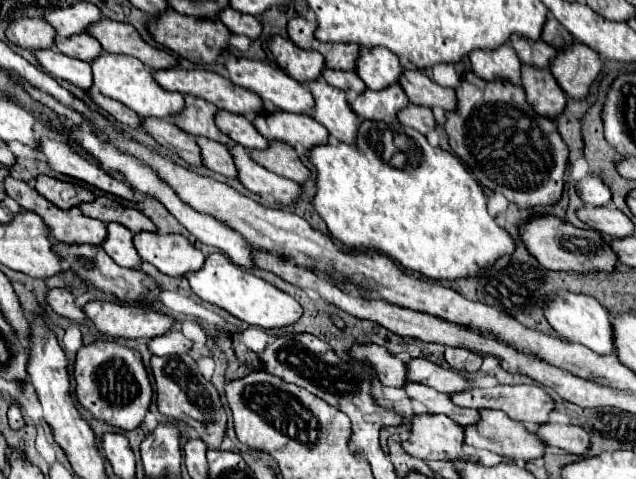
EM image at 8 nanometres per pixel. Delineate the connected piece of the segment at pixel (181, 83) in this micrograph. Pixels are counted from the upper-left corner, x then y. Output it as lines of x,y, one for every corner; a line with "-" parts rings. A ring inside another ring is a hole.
169,68
169,70
159,70
159,72
153,72
155,74
155,80
165,88
165,90
171,90
171,92
181,92
181,94
189,94
189,96
197,96
197,98
203,98
211,104
215,104
219,110
227,110
227,112
233,112
233,114
241,114
241,116
247,116
247,118
253,118
257,114
261,114
265,110
263,106
263,100
249,92
249,90
243,90
239,86
233,86
231,80
215,74
215,72
209,72
209,70
183,70
183,68

